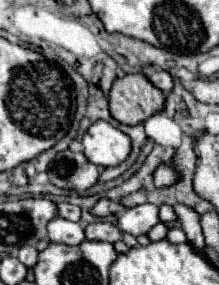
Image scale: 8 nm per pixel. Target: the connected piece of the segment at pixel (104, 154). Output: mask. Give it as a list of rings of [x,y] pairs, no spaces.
[[[96,121],[82,137],[82,145],[86,159],[100,167],[122,163],[132,149],[130,137],[106,121]]]

